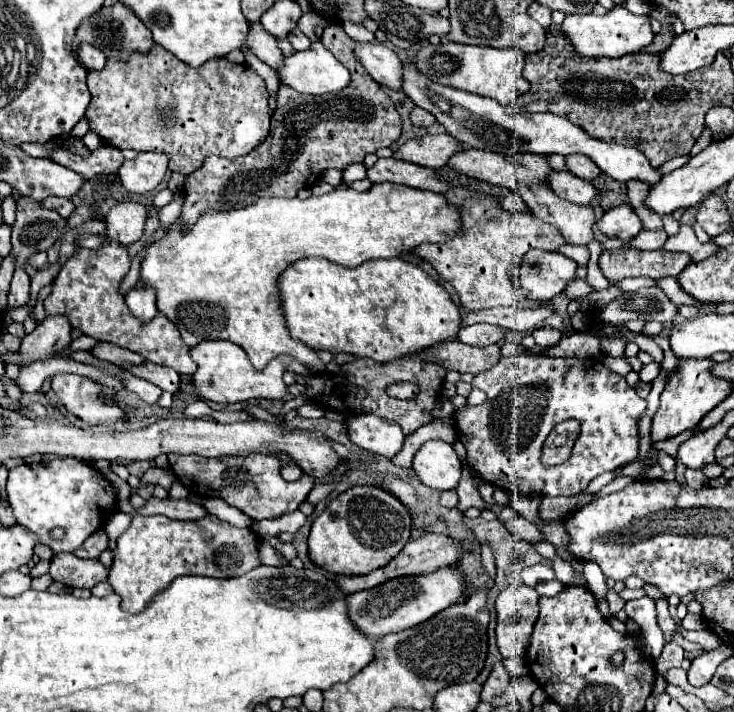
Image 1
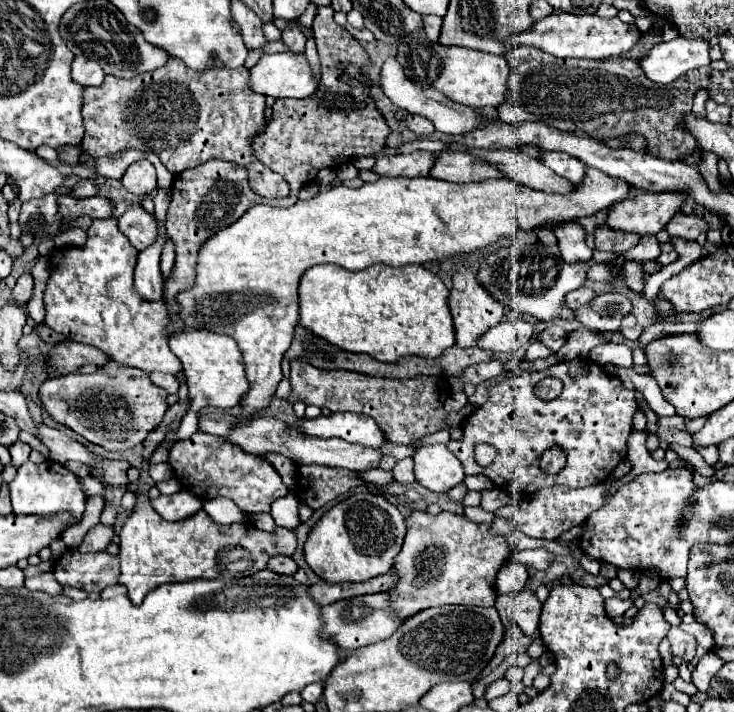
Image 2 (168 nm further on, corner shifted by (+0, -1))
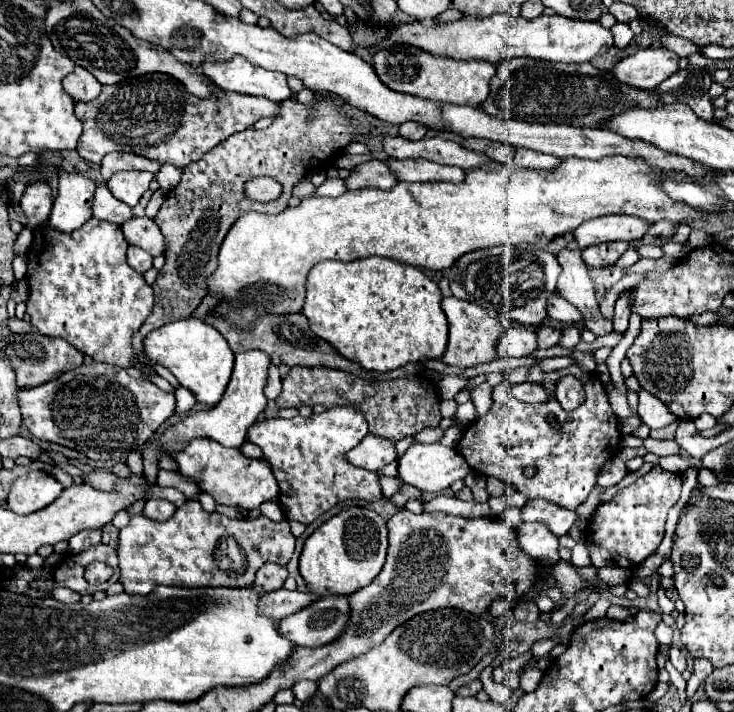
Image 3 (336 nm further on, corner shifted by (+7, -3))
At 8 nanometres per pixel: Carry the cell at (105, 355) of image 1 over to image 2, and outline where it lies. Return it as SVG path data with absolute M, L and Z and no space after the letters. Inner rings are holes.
M60 342L50 350L50 364L58 368L58 372L62 374L72 374L86 364L104 366L106 362L108 362L108 354L80 342Z

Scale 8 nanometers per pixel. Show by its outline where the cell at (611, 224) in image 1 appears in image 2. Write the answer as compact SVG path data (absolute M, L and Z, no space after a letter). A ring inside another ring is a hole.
M598 226L594 230L596 248L608 250L608 252L626 252L638 244L640 238L636 234L620 234L620 230L604 230L604 226Z

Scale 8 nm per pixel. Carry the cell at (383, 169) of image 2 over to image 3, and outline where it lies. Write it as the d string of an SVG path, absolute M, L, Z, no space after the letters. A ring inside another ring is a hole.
M371 160L365 164L359 164L351 170L349 178L345 178L347 190L361 190L361 188L379 188L379 190L391 190L397 184L397 178L389 170L389 166L381 160Z

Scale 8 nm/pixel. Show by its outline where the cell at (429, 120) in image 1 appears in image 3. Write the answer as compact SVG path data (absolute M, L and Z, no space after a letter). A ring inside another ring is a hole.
M405 122L399 126L399 136L407 140L421 140L425 134L427 134L427 128L417 122Z

